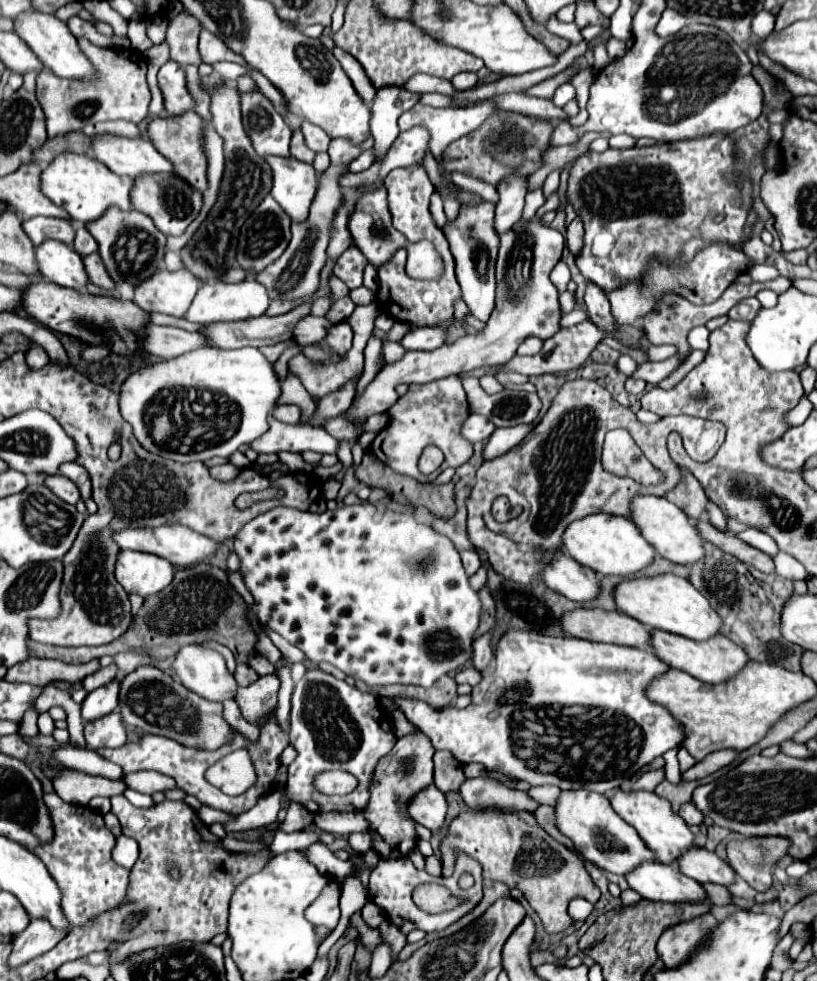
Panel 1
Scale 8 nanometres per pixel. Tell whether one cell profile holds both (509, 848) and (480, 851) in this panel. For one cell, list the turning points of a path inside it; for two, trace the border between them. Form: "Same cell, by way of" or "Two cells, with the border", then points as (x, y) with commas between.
Same cell, by way of (495, 846)

